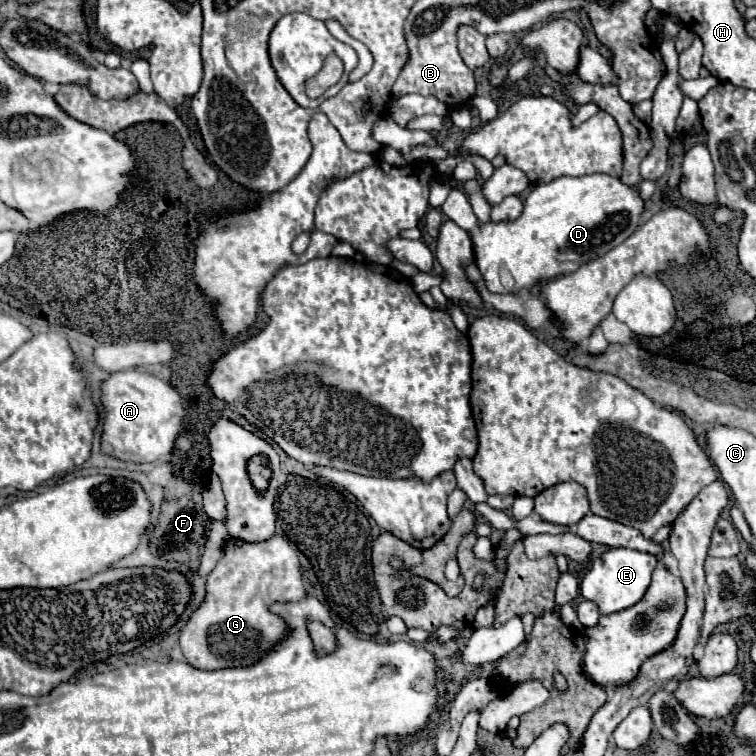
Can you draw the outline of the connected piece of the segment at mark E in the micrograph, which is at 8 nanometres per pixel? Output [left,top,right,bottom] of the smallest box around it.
[580,548,658,614]

